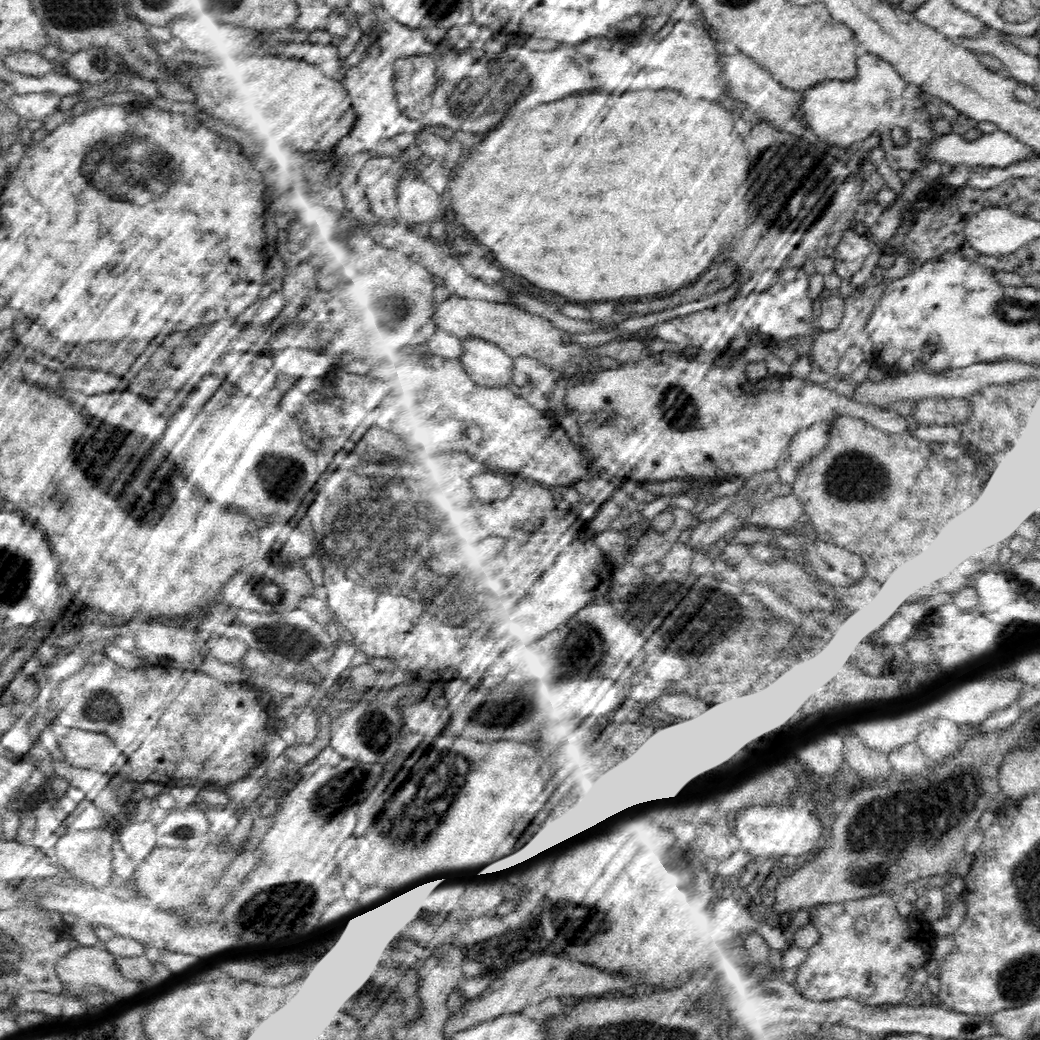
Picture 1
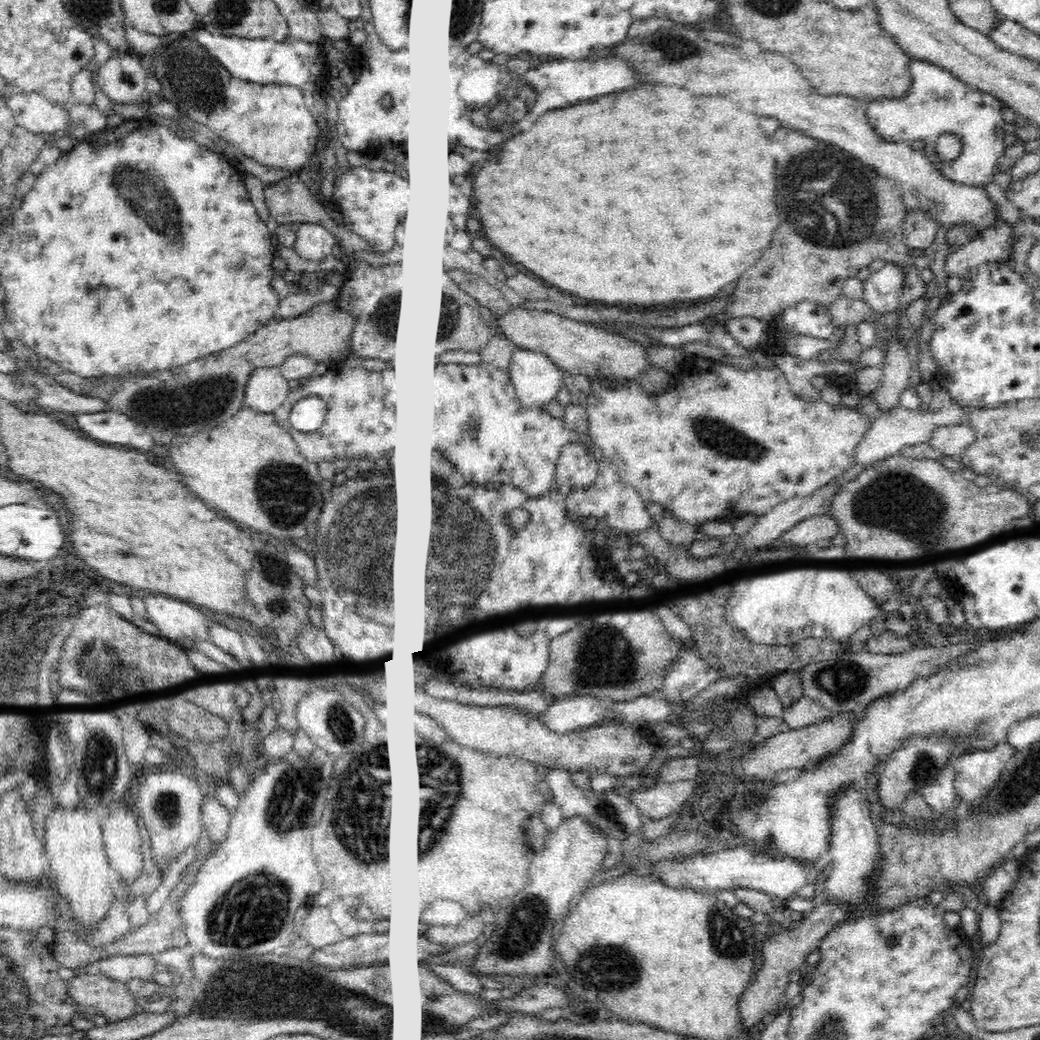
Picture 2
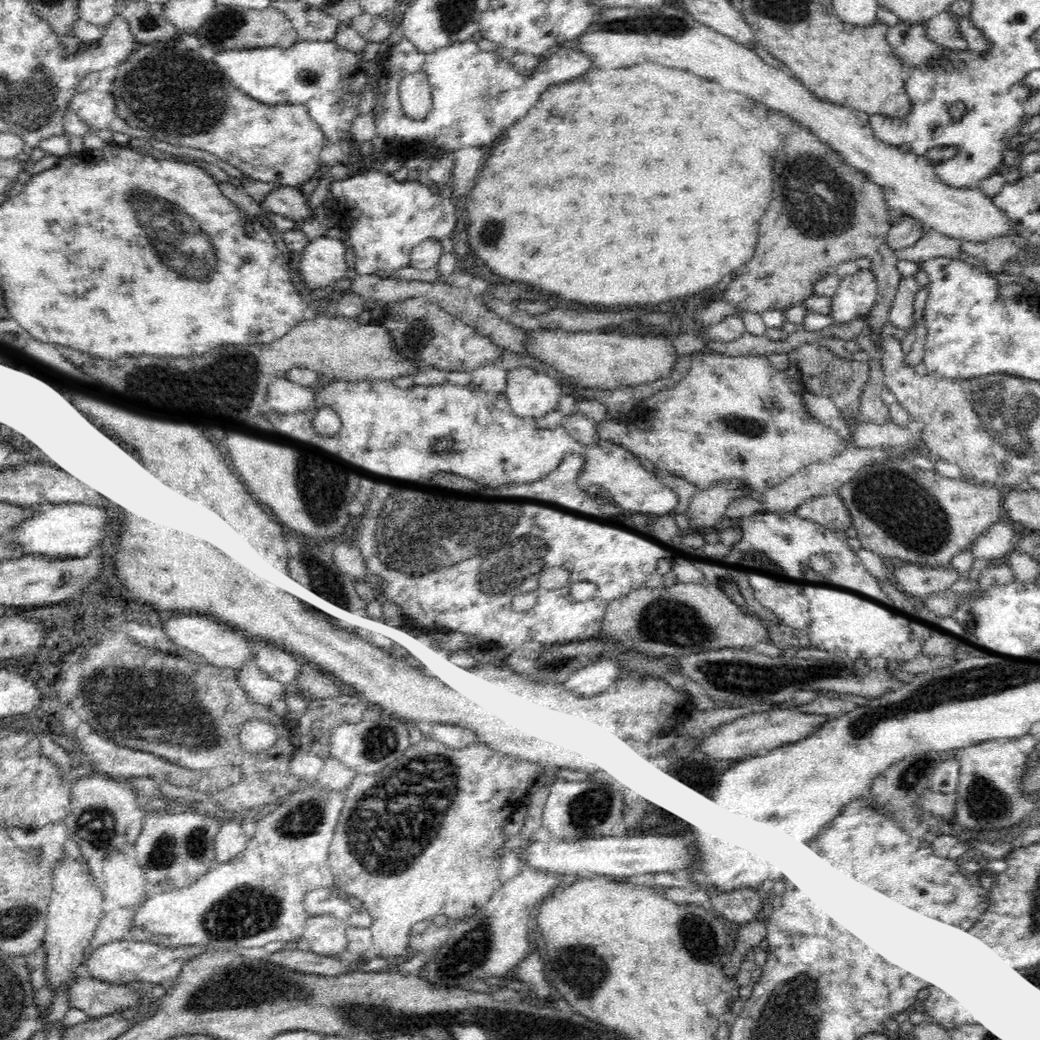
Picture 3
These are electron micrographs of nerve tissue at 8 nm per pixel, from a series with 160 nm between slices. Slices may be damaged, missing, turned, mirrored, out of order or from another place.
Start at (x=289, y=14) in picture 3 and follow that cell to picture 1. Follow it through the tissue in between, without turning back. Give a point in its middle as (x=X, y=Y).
(x=314, y=11)

